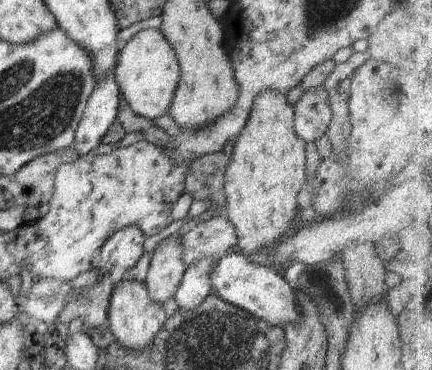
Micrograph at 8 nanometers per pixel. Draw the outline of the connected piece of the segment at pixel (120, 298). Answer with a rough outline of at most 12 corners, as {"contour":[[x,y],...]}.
{"contour":[[144,282],[113,285],[108,327],[147,351],[165,320]]}

